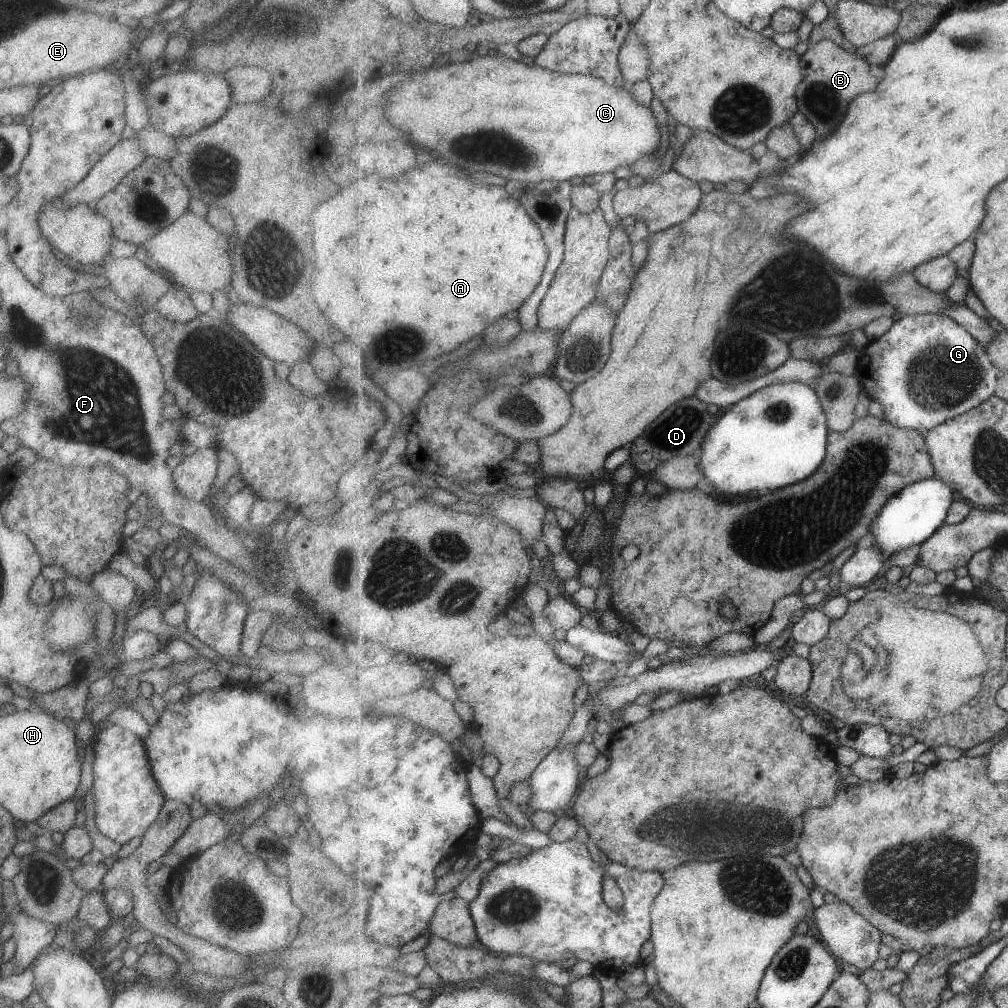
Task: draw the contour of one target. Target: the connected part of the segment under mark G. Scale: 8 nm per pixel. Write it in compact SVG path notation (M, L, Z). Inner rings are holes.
M928 313L919 315L908 315L903 319L895 322L891 329L882 336L882 338L869 343L862 352L861 363L859 366L859 376L863 381L866 391L870 398L878 400L885 408L885 418L896 426L922 431L924 433L930 432L935 426L942 423L947 423L949 420L955 419L957 416L963 415L965 412L971 411L973 408L979 407L983 402L991 399L997 394L999 387L999 378L1002 375L1001 368L996 366L995 361L990 356L988 346L982 344L972 333L971 329L966 325L960 324L955 318L952 318L946 313Z

